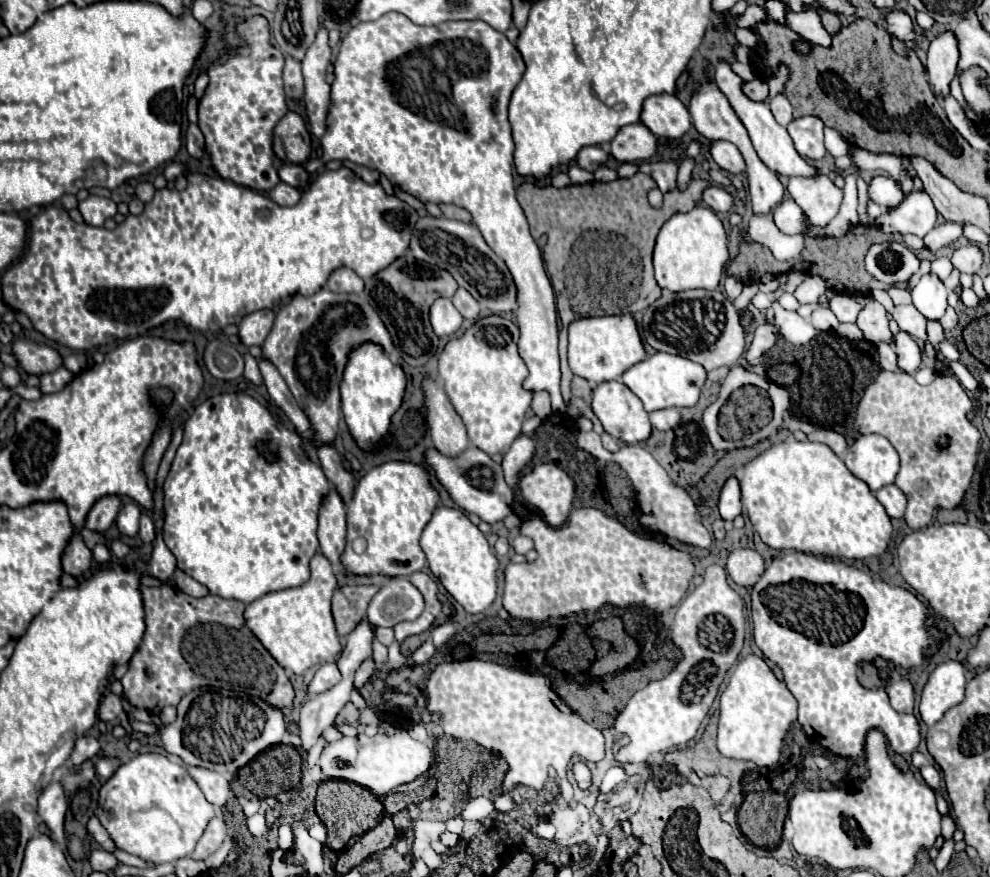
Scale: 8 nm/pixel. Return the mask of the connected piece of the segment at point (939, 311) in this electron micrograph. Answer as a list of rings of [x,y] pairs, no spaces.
[[[927,272],[919,278],[915,288],[911,290],[915,308],[931,320],[939,320],[947,308],[947,288],[939,280],[937,274]]]

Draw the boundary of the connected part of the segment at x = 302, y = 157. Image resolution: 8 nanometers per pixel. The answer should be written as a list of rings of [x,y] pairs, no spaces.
[[[287,112],[275,126],[273,150],[281,160],[303,164],[311,154],[311,136],[297,112]]]

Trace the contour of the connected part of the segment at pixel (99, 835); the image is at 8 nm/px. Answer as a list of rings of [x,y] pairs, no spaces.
[[[91,816],[91,820],[87,822],[87,830],[89,830],[89,834],[101,844],[101,848],[105,848],[105,850],[109,850],[109,852],[115,850],[113,840],[109,840],[109,834],[105,832],[105,828],[103,828],[101,822],[97,820],[97,816]]]

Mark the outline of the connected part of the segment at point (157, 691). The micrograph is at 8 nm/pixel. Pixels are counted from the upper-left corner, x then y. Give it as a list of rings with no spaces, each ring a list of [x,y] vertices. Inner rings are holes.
[[[173,586],[159,588],[141,588],[143,610],[145,610],[145,634],[143,640],[129,662],[127,674],[121,678],[123,696],[135,708],[147,710],[153,716],[159,716],[165,706],[177,706],[185,694],[195,688],[213,686],[227,690],[249,690],[255,694],[247,694],[251,698],[261,698],[273,708],[289,712],[293,708],[293,686],[285,674],[285,670],[277,664],[277,660],[263,648],[263,644],[255,638],[255,634],[245,626],[243,610],[245,604],[239,600],[227,600],[221,596],[205,596],[191,598],[179,592]]]

